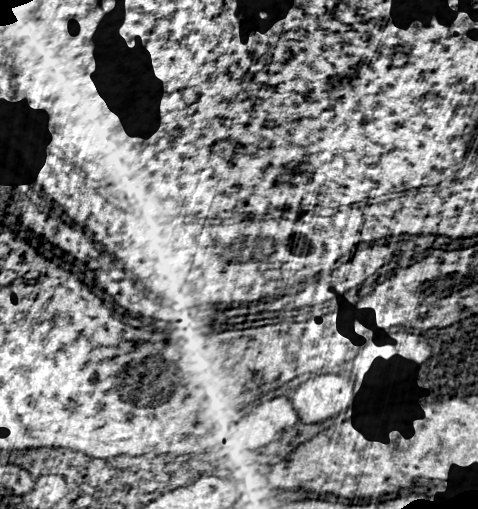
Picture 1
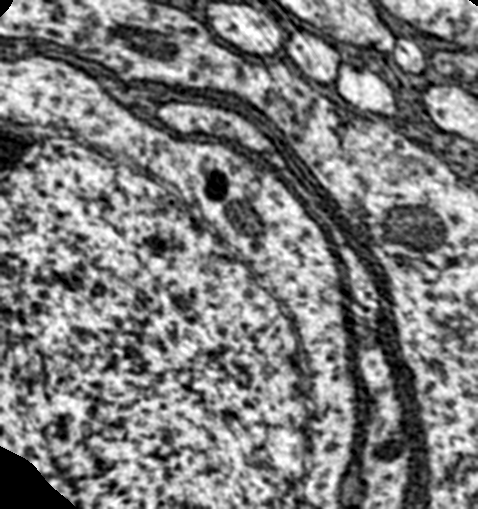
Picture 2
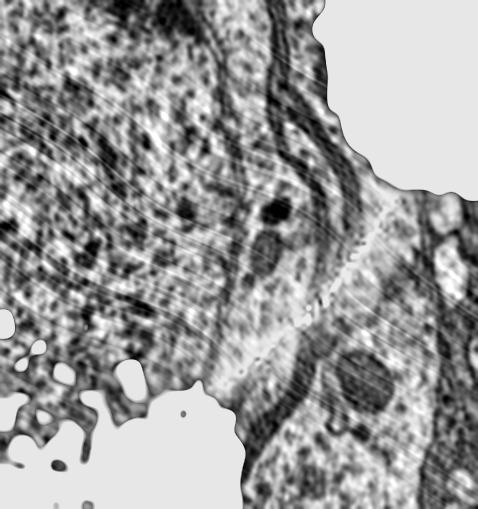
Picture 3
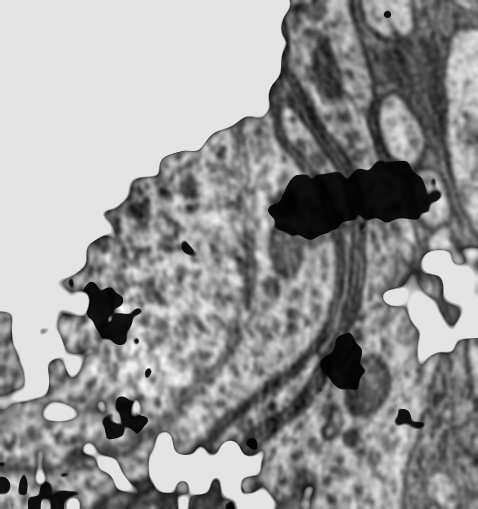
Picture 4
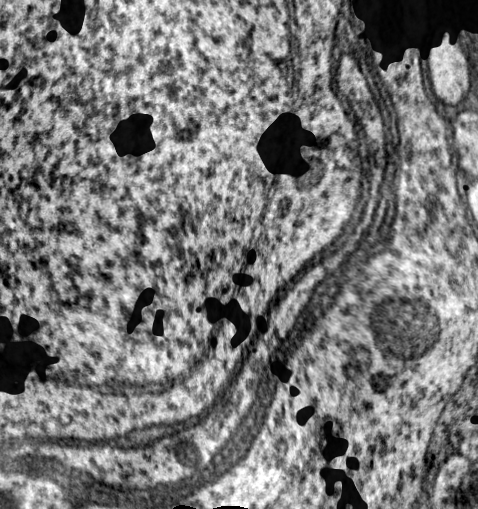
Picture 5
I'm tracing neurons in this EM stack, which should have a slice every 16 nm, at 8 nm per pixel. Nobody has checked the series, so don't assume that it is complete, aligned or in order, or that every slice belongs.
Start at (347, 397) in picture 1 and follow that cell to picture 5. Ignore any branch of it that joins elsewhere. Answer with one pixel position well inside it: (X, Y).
(471, 141)

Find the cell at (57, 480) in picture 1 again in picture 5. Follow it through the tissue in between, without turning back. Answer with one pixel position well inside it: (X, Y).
(467, 432)

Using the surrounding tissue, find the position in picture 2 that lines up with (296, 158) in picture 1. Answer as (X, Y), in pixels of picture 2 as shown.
(149, 252)

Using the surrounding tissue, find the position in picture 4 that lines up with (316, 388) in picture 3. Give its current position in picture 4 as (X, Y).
(321, 398)

